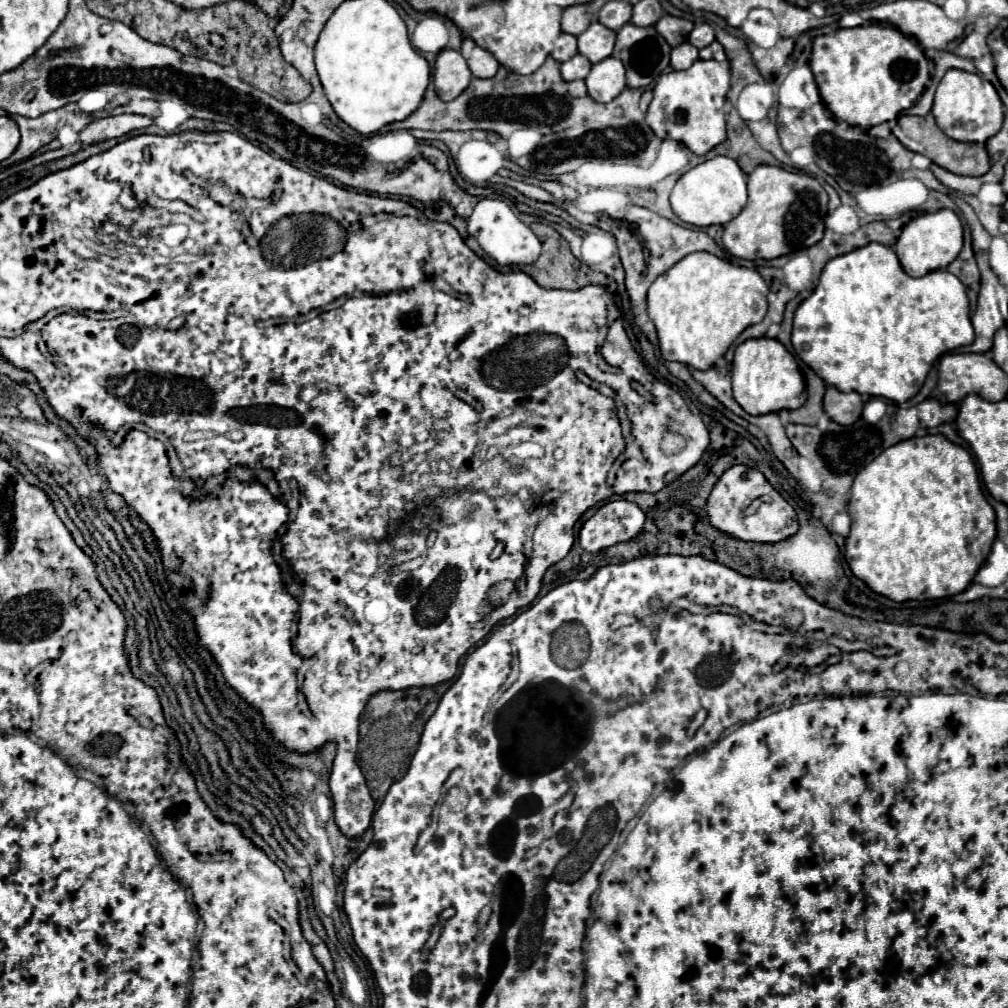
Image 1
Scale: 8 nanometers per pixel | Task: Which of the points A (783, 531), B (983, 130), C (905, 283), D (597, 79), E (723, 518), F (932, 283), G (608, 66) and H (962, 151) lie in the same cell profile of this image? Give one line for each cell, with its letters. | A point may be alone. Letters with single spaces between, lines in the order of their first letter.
A E
B
C F
D G
H

